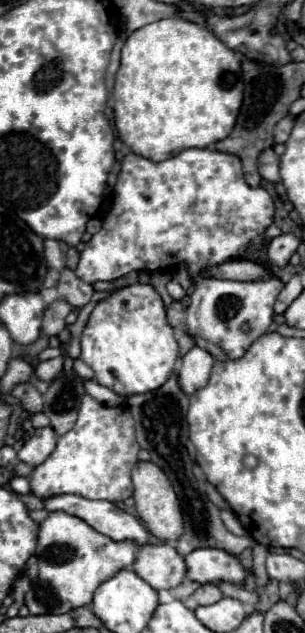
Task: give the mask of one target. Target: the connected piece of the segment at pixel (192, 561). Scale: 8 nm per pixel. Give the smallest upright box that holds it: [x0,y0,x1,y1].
[184,549,246,583]

